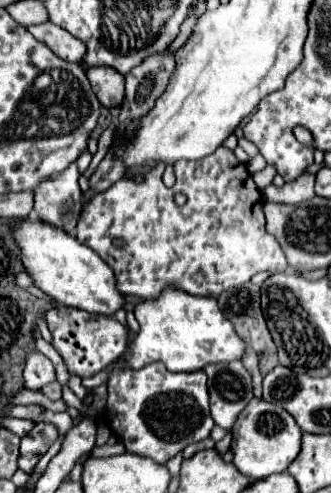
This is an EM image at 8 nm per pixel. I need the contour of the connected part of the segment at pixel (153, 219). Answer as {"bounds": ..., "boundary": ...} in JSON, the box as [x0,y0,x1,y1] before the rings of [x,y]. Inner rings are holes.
{"bounds":[76,146,288,300],"boundary":[[[220,146],[214,154],[202,160],[182,160],[172,166],[176,174],[176,184],[172,188],[166,188],[162,182],[166,164],[156,162],[156,166],[144,174],[142,182],[134,182],[124,176],[106,192],[94,196],[82,210],[76,238],[92,248],[114,270],[118,290],[122,294],[150,300],[158,298],[164,288],[174,286],[186,294],[218,298],[224,290],[248,282],[258,272],[274,274],[288,270],[288,262],[278,240],[266,232],[266,218],[262,214],[264,196],[248,174],[246,164],[238,162],[232,150]],[[176,192],[186,194],[188,202],[184,206],[174,204],[172,196]]]}

